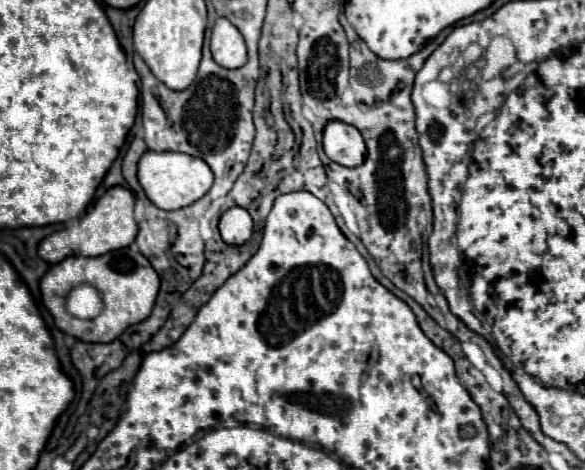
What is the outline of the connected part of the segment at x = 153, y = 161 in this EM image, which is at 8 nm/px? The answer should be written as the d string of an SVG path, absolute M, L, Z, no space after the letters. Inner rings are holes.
M146 151L138 161L138 181L146 193L146 197L158 207L158 209L182 209L198 201L206 195L206 191L212 187L214 175L210 167L192 155L186 153L174 153L174 151Z

